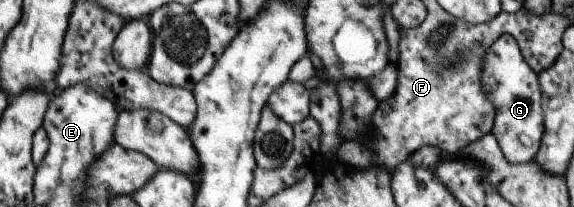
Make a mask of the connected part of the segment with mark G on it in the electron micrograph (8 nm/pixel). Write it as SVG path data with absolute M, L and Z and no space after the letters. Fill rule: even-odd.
M502 34L487 47L481 62L478 79L494 110L490 133L510 163L529 162L537 152L544 129L542 94L536 72L525 62L515 39L507 34Z

